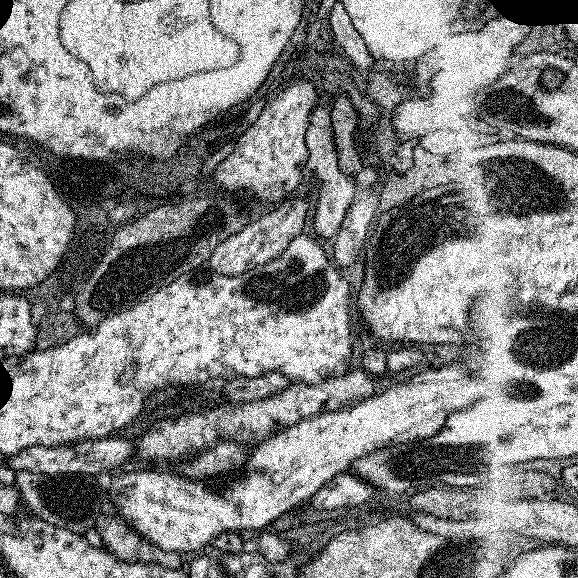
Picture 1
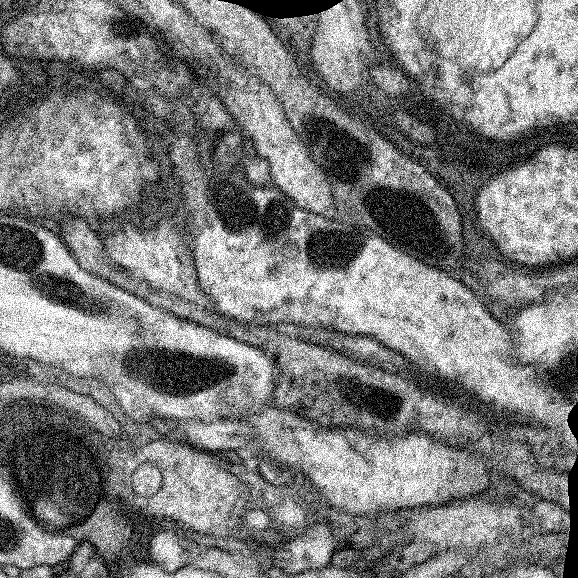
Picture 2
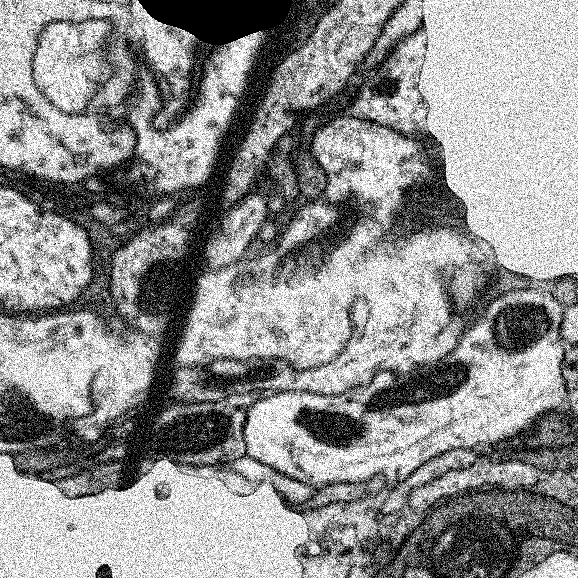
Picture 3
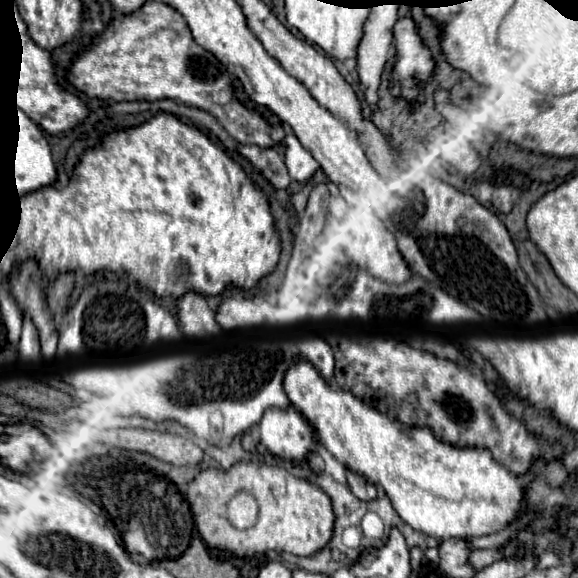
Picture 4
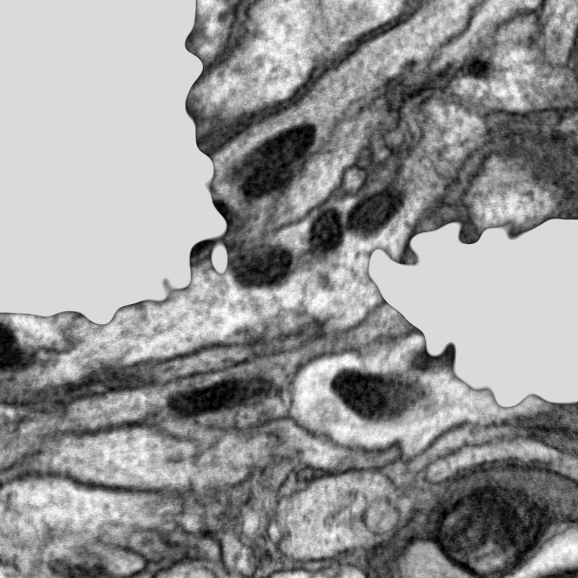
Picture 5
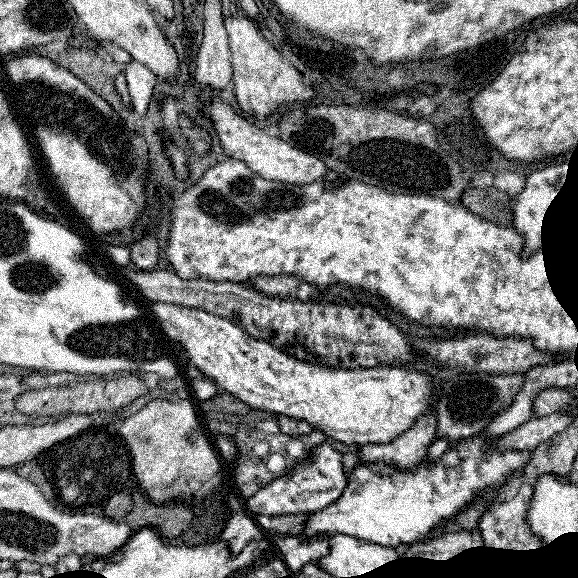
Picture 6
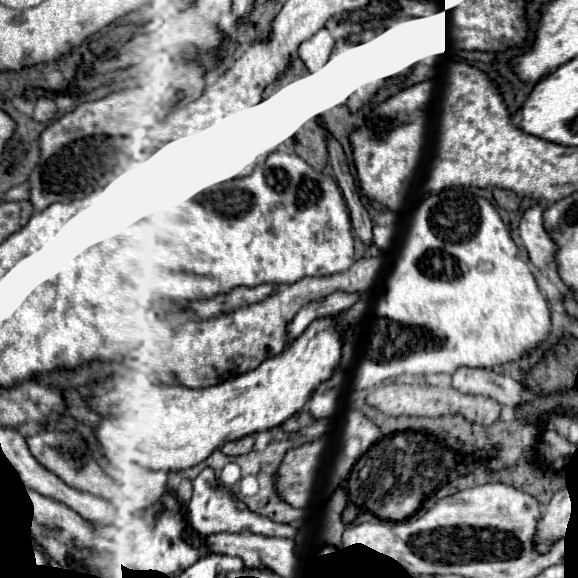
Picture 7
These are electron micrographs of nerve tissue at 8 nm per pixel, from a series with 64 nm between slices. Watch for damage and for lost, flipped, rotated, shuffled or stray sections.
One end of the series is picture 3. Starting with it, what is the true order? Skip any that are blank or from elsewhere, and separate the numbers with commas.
3, 5, 2, 4, 7, 6, 1

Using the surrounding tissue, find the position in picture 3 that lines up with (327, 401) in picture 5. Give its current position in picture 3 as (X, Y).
(293, 438)

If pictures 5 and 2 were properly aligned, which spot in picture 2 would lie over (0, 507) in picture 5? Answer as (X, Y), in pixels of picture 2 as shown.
(527, 532)

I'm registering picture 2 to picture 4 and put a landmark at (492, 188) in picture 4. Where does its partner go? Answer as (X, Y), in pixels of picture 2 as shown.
(441, 163)

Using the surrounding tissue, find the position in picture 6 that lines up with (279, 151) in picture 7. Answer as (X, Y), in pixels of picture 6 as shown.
(229, 163)

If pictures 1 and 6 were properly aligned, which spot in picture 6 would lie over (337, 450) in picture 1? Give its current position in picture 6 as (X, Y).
(185, 343)

